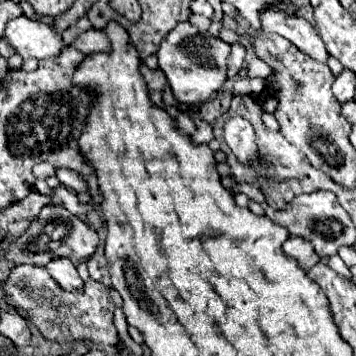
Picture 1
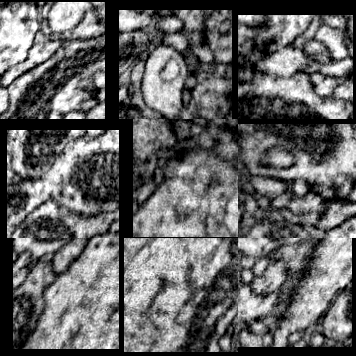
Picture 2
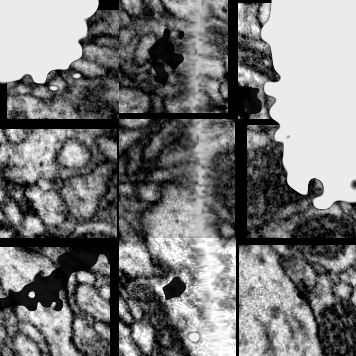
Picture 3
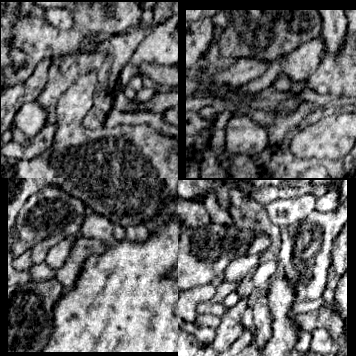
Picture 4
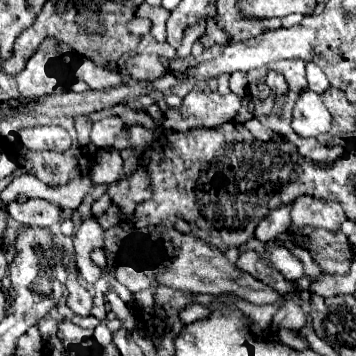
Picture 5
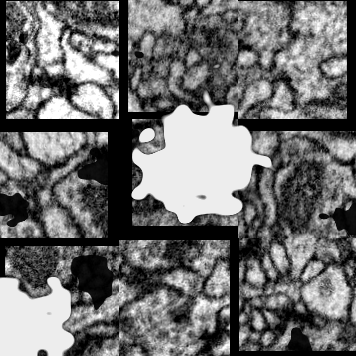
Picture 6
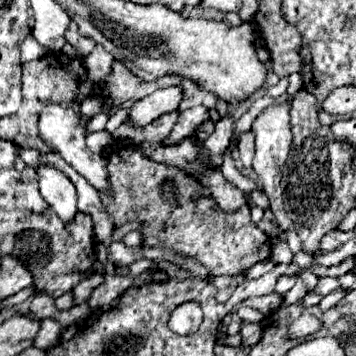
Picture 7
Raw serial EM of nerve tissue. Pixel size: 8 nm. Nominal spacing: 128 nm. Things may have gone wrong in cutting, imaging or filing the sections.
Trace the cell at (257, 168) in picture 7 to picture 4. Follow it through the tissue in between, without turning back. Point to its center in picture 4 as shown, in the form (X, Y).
(243, 136)

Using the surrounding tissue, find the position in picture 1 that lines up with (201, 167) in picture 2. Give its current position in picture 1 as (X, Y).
(167, 168)

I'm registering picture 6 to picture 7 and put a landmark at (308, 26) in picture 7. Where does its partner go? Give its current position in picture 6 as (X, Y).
(303, 24)

